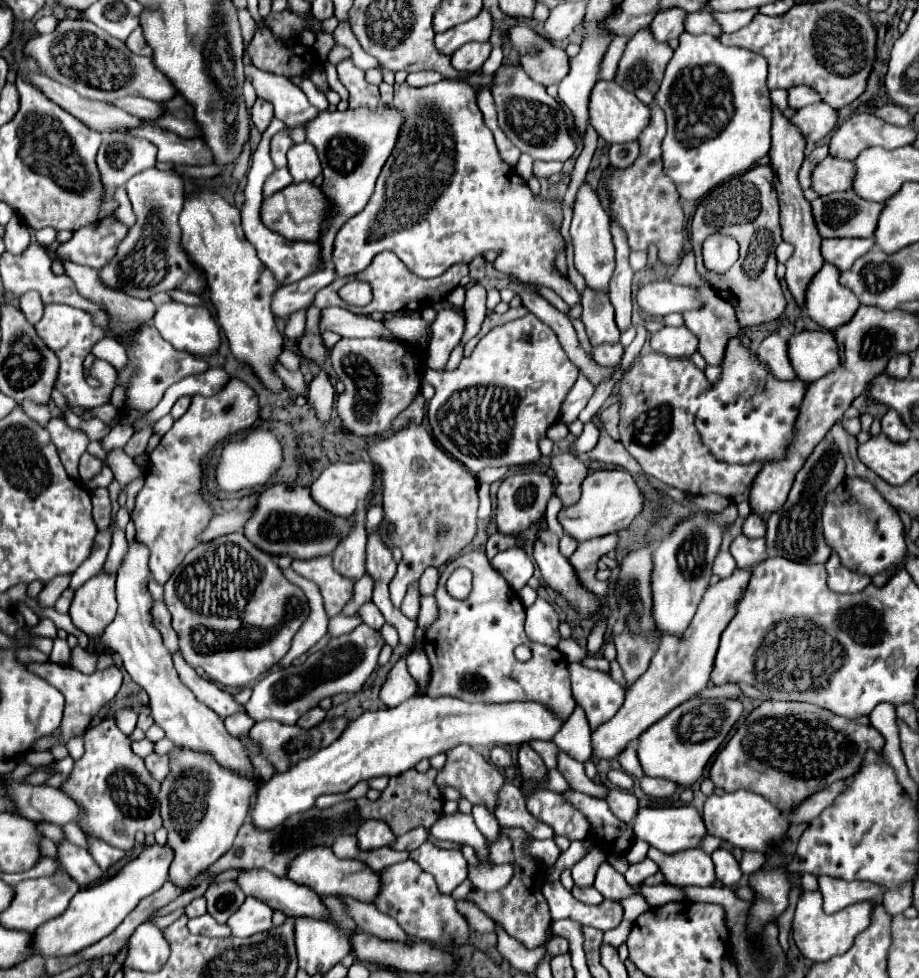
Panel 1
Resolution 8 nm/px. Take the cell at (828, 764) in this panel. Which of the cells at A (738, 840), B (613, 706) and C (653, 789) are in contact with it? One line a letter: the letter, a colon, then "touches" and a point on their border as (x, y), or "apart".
A: touches (759, 795)
B: apart
C: apart

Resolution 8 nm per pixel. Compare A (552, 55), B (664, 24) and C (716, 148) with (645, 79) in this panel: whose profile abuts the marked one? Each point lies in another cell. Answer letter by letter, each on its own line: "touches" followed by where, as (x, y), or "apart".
A: apart
B: touches (653, 38)
C: touches (662, 77)

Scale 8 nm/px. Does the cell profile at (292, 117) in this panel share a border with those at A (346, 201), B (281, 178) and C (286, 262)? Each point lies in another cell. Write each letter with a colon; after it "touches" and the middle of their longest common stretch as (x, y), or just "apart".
A: touches (312, 119)
B: apart
C: touches (280, 120)

